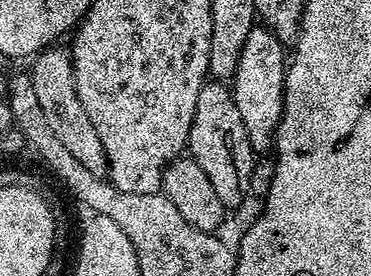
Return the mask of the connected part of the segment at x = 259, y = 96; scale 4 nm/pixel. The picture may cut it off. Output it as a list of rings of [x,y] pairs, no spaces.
[[[253,25],[250,37],[246,37],[246,45],[242,45],[242,57],[238,57],[236,71],[230,80],[230,90],[234,97],[234,105],[238,105],[238,113],[242,116],[242,125],[246,125],[246,137],[250,137],[253,152],[271,152],[276,142],[276,131],[284,116],[284,72],[286,70],[286,47],[280,38],[272,32],[271,27]]]

